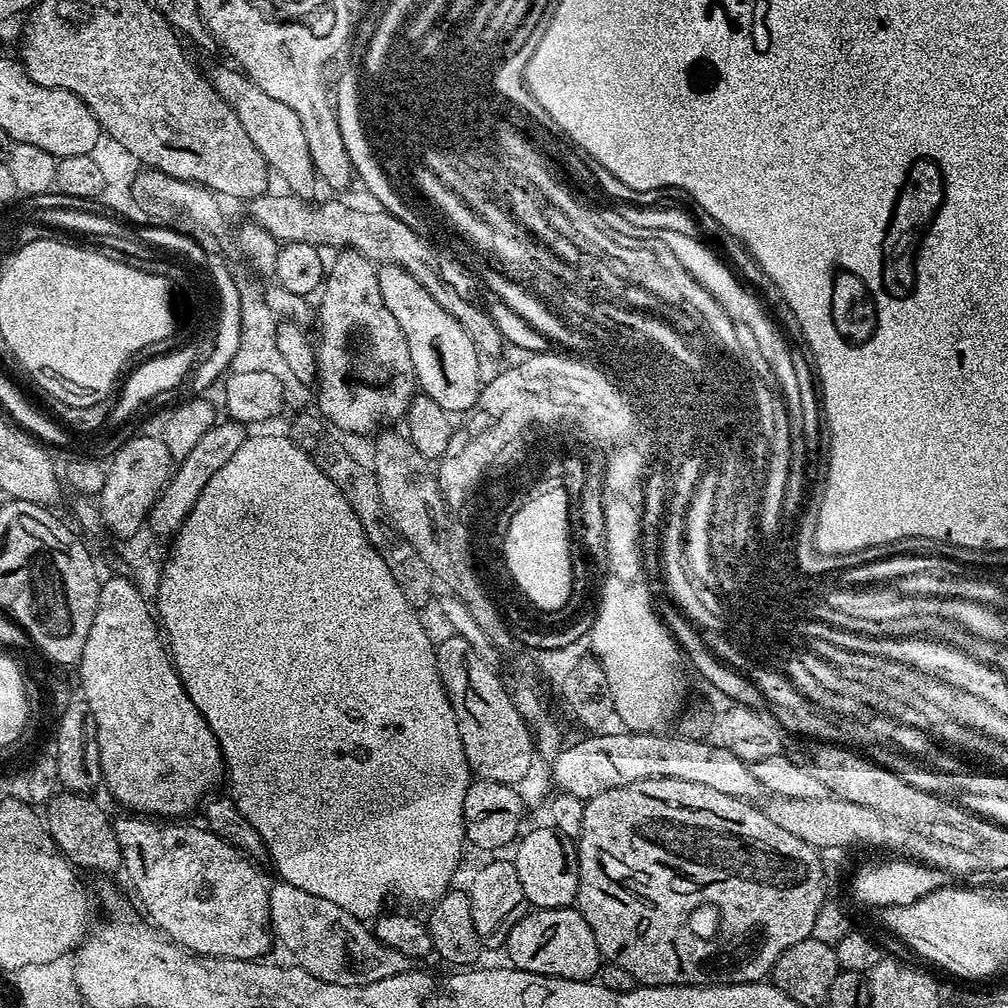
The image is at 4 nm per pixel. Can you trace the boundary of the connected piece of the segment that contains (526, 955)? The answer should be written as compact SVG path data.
M575 907L537 908L524 913L514 930L510 930L506 953L507 963L513 968L521 968L523 972L533 972L543 976L557 976L567 980L592 980L599 973L602 957L598 950L598 942L594 942L594 930L586 926L586 918Z

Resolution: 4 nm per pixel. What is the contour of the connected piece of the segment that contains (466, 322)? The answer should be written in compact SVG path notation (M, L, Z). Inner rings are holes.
M265 194L251 201L251 219L264 227L277 242L284 244L306 242L317 246L329 244L330 247L336 248L335 250L352 248L377 265L399 264L400 267L408 269L411 276L416 277L417 282L436 299L436 304L442 306L442 310L449 312L460 323L462 330L470 334L470 338L481 353L496 354L492 352L498 351L502 346L501 334L496 329L487 307L479 304L479 308L474 301L467 300L460 292L455 292L444 281L446 276L439 270L437 253L432 253L431 246L423 240L425 237L408 226L406 222L400 221L394 214L385 210L359 212L358 209L351 208L340 200L328 200L325 204L308 205L307 199L295 194L272 195Z

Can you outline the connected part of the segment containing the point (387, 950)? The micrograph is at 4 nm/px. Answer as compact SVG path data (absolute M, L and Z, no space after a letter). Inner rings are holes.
M278 880L269 887L268 909L279 943L281 940L299 967L320 981L332 985L370 985L415 969L415 959L382 943L365 921L347 913L342 906L290 883Z

